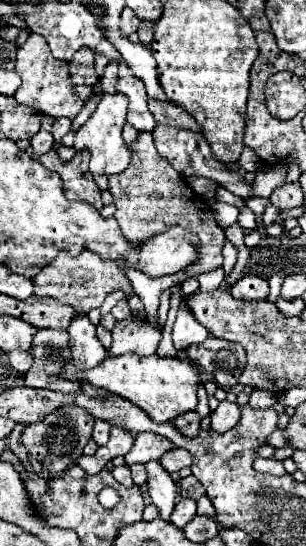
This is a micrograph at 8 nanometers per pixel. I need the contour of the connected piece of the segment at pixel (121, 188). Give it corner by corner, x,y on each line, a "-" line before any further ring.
141,132
135,140
135,144
129,146
131,152
131,164
121,174
109,176
109,192
113,194
113,204
117,208
115,220
121,226
121,232
129,242
141,242
147,236
155,236
171,228
173,224
183,226
191,232
195,232
201,240
199,244
199,260
187,268
191,276
197,276
201,272
215,270
223,264
221,248
225,244
223,228
215,222
215,216
205,200
201,200
187,184
173,166
161,154
157,154
157,148
153,146
151,132

